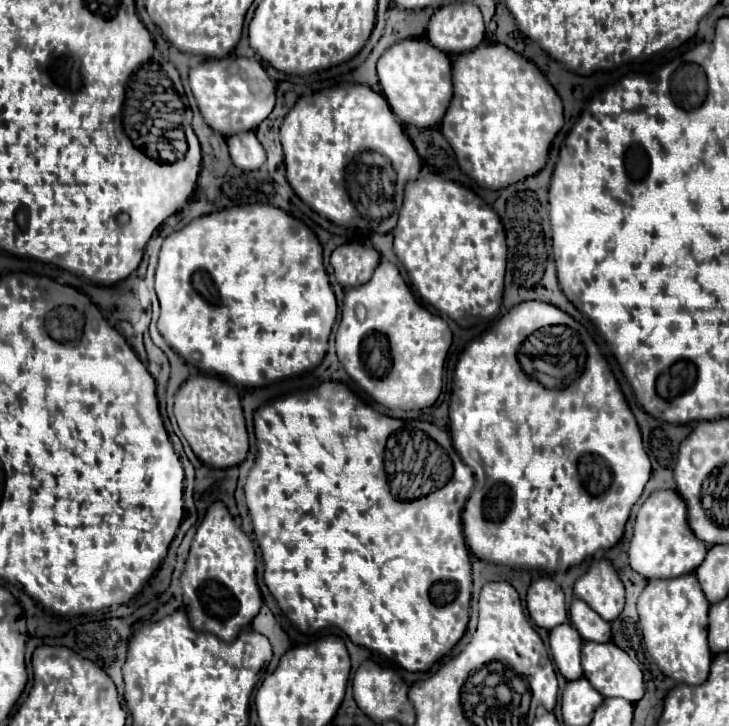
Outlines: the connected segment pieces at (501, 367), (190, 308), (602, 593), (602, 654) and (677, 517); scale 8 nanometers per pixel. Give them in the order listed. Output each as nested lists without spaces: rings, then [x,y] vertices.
[[[525,301],[509,309],[461,353],[455,367],[449,419],[453,447],[475,473],[475,489],[461,517],[466,545],[477,559],[555,573],[583,563],[601,549],[611,549],[623,537],[631,507],[649,481],[651,463],[637,421],[605,357],[587,329],[573,317],[555,305],[543,305],[543,301]]]
[[[261,203],[229,207],[229,209],[211,213],[211,215],[203,215],[203,217],[193,219],[183,229],[171,233],[163,241],[161,251],[159,251],[159,265],[157,265],[157,273],[155,273],[155,291],[157,291],[159,303],[161,303],[157,329],[163,335],[163,339],[167,341],[167,345],[173,351],[177,351],[177,355],[181,355],[189,365],[197,367],[199,371],[203,371],[207,375],[217,375],[232,385],[243,385],[249,389],[261,387],[269,381],[281,379],[281,377],[297,375],[297,373],[319,367],[327,353],[327,341],[329,341],[333,323],[337,319],[337,301],[335,301],[333,289],[329,285],[329,276],[325,273],[323,251],[321,251],[321,245],[319,245],[315,233],[311,229],[307,229],[307,225],[303,225],[291,214],[281,211],[273,205],[261,205]]]
[[[595,559],[585,575],[575,581],[575,595],[583,599],[605,621],[619,617],[625,605],[625,589],[615,567],[605,559]]]
[[[583,643],[581,651],[581,663],[583,677],[591,681],[591,685],[603,695],[603,697],[623,697],[631,703],[637,703],[645,689],[643,689],[643,673],[631,657],[619,649],[615,643]]]
[[[655,491],[641,505],[633,527],[631,547],[627,551],[629,565],[645,579],[671,579],[693,573],[707,553],[707,545],[699,541],[687,525],[687,507],[675,491]]]

